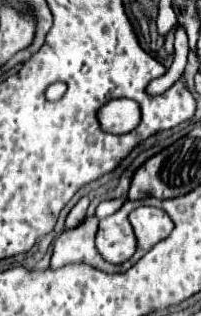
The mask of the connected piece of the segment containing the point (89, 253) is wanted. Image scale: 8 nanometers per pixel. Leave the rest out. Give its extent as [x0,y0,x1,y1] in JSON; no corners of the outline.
[51,216,131,272]

